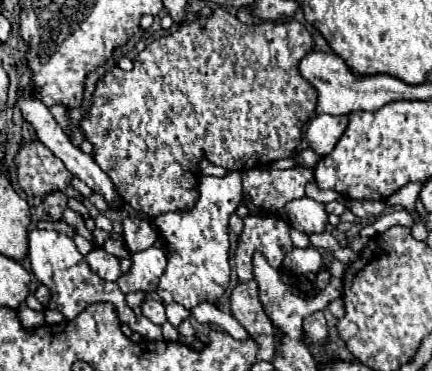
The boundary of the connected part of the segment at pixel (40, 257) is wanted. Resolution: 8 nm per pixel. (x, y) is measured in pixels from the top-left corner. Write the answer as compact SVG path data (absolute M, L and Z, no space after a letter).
M33 229L29 233L29 261L31 261L33 275L37 277L37 281L41 281L43 285L49 287L51 299L57 303L57 309L65 315L67 321L75 319L87 305L93 305L99 301L109 301L117 307L121 323L127 323L135 333L139 333L141 337L145 337L149 341L163 341L161 327L151 323L147 317L137 317L131 311L131 307L125 303L125 295L119 291L117 283L105 281L89 269L89 265L85 263L85 257L77 251L71 237L57 233L57 231Z

